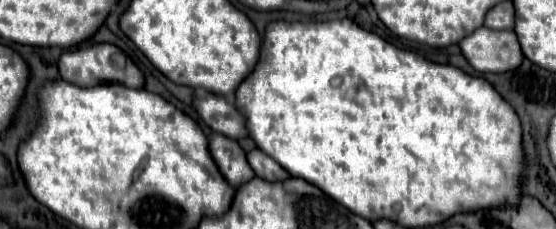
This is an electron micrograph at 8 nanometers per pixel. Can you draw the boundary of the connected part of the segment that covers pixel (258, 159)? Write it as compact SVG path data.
M251 150L247 152L247 162L249 166L253 168L253 172L263 178L263 180L269 180L269 182L275 182L275 180L285 180L289 178L289 172L285 172L273 158L269 158L265 152L261 150Z

